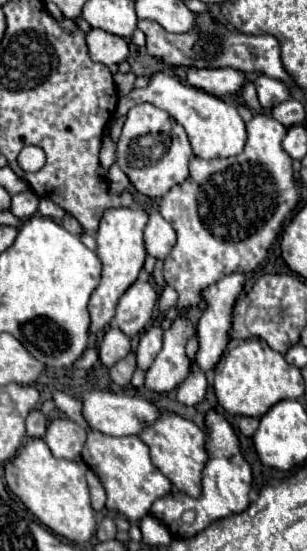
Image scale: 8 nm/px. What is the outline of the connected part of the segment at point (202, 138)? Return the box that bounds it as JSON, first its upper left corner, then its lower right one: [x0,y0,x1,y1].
[117,71,247,159]

